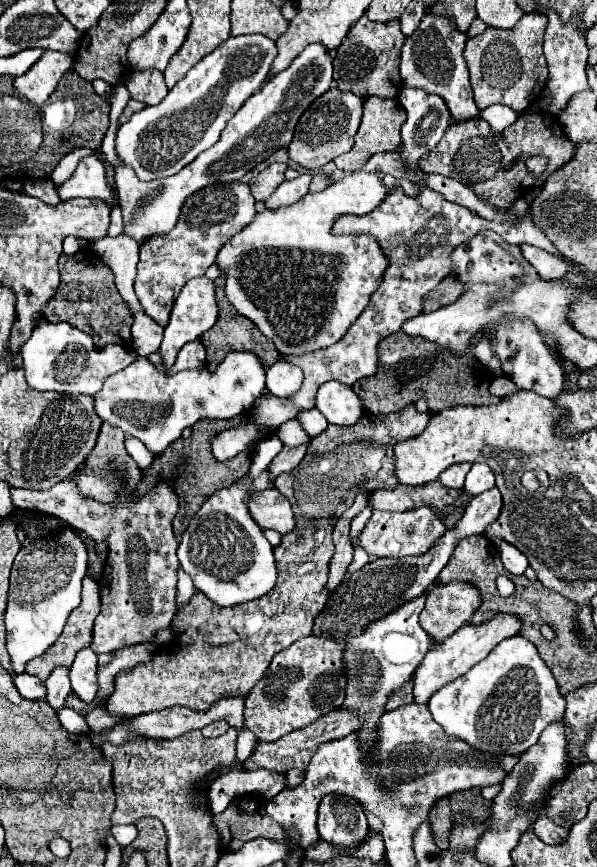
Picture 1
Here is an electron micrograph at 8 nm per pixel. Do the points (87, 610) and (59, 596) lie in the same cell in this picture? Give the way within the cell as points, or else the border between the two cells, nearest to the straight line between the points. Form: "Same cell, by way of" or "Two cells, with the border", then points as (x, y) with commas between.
Two cells, with the border (25, 668), (31, 660), (42, 656), (55, 643), (55, 640), (59, 639), (69, 619), (69, 614), (81, 603), (82, 581), (86, 575)

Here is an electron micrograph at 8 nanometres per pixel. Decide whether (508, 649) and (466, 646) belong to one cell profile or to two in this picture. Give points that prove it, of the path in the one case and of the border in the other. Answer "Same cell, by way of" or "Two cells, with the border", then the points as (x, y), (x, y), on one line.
Two cells, with the border (437, 692), (443, 686), (466, 674), (475, 664), (486, 658), (487, 654), (490, 654), (493, 648), (496, 648), (503, 640), (520, 633)

